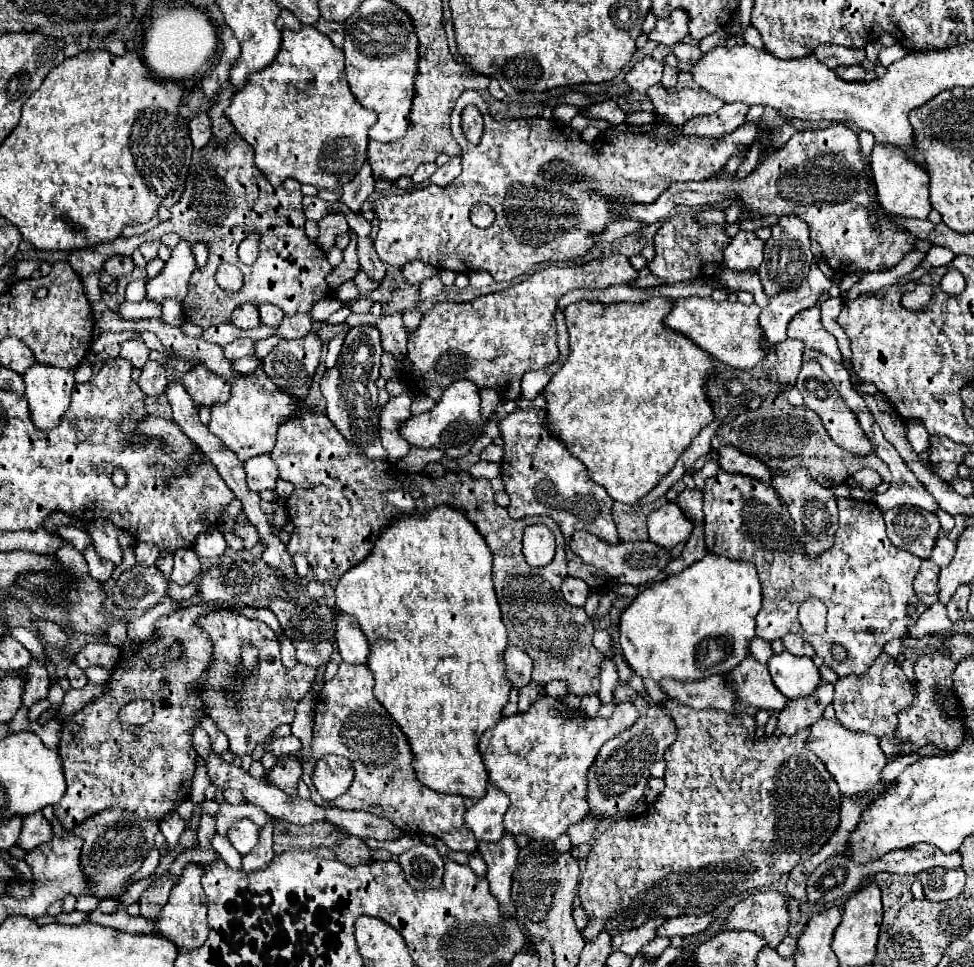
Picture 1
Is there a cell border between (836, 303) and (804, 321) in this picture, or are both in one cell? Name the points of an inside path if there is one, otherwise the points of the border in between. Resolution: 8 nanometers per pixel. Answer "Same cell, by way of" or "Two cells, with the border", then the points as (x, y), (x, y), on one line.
Two cells, with the border (820, 309), (821, 322), (823, 323), (823, 326), (833, 336), (835, 336), (839, 350), (842, 354), (842, 358)

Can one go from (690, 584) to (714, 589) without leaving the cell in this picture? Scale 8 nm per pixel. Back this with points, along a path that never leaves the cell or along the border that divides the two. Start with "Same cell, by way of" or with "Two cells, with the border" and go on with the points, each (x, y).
Same cell, by way of (703, 587)

